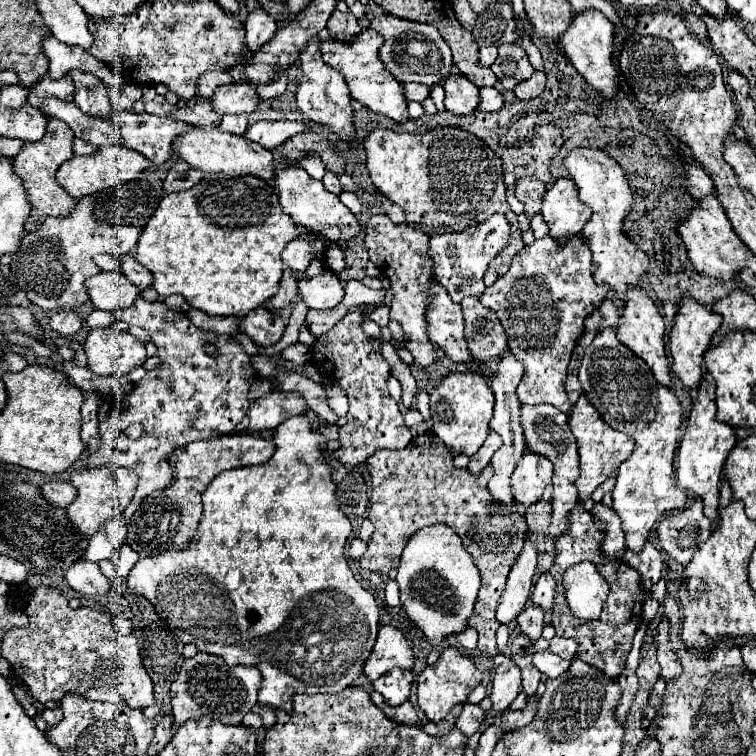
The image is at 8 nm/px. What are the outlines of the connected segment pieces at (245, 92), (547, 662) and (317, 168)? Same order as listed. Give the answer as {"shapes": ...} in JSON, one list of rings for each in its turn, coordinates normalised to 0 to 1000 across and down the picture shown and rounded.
{"shapes":[[[[291,112],[283,126],[278,128],[283,144],[288,147],[288,152],[302,152],[302,149],[333,149],[341,144],[344,128],[339,123],[336,115],[331,112],[315,112],[315,115],[299,115]]],[[[712,861],[706,864],[706,880],[725,896],[725,898],[735,898],[741,896],[751,882],[754,882],[754,874],[749,872],[738,872],[738,866],[733,866],[730,861]]],[[[405,205],[405,208],[394,210],[392,221],[399,221],[399,224],[402,224],[407,231],[413,231],[415,237],[426,237],[429,229],[431,229],[429,216],[426,216],[426,210],[423,210],[421,205]]]]}

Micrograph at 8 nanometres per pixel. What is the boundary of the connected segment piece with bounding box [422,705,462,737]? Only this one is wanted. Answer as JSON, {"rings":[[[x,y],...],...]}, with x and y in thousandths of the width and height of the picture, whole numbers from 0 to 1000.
{"rings":[[[606,933],[606,935],[598,935],[598,940],[585,951],[585,954],[579,954],[579,956],[571,956],[571,954],[566,954],[558,964],[566,970],[566,972],[574,972],[574,975],[585,975],[585,972],[590,972],[595,964],[601,964],[601,956],[603,956],[603,951],[606,951],[606,946],[608,946],[608,940],[611,940],[611,933]]]}

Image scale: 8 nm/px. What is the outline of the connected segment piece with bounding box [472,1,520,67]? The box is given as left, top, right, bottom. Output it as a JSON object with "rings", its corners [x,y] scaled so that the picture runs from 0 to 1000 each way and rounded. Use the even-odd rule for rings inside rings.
{"rings":[[[659,1],[653,4],[653,9],[646,9],[638,20],[632,20],[624,46],[635,60],[635,86],[648,89],[659,75],[661,57],[688,57],[677,7],[669,1]]]}

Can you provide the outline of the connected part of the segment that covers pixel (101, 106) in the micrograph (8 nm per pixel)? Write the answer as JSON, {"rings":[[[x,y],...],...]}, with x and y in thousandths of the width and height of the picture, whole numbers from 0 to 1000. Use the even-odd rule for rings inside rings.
{"rings":[[[93,94],[90,97],[101,115],[101,139],[119,155],[140,155],[148,147],[148,136],[140,123],[140,112],[116,97]]]}

